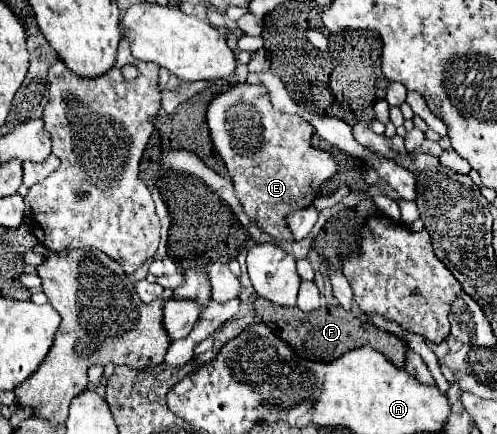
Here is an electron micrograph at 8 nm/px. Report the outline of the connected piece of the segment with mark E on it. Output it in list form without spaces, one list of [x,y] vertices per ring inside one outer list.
[[[242,84],[216,96],[208,106],[208,128],[246,214],[276,240],[292,242],[284,216],[310,206],[320,186],[336,174],[334,156],[328,150],[314,148],[310,142],[316,128],[300,116],[274,110],[264,84]]]

